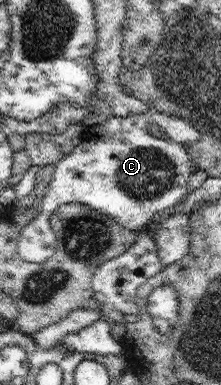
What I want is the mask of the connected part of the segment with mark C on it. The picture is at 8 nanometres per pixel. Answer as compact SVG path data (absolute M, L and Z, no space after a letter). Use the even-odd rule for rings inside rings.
M152 106L141 114L133 114L125 118L112 115L102 121L89 122L83 142L55 164L45 198L41 202L41 211L20 233L17 255L31 263L42 264L49 261L56 250L56 234L51 226L53 212L57 212L57 208L69 203L91 206L131 232L148 229L156 219L166 217L168 213L177 210L183 199L187 197L190 189L187 181L195 167L183 143L196 142L199 138L200 132L190 122L180 116L163 114ZM148 124L159 126L167 134L167 139L159 135L155 136L147 129Z

